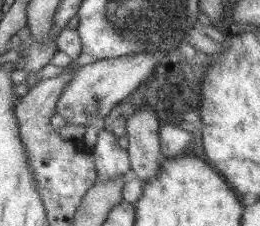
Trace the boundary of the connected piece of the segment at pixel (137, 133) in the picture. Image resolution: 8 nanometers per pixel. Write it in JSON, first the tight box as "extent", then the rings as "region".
{"extent":[125,107,166,182],"region":[[[144,107],[134,111],[125,122],[130,168],[142,182],[156,176],[161,160],[166,158],[160,152],[159,126],[156,112]]]}

